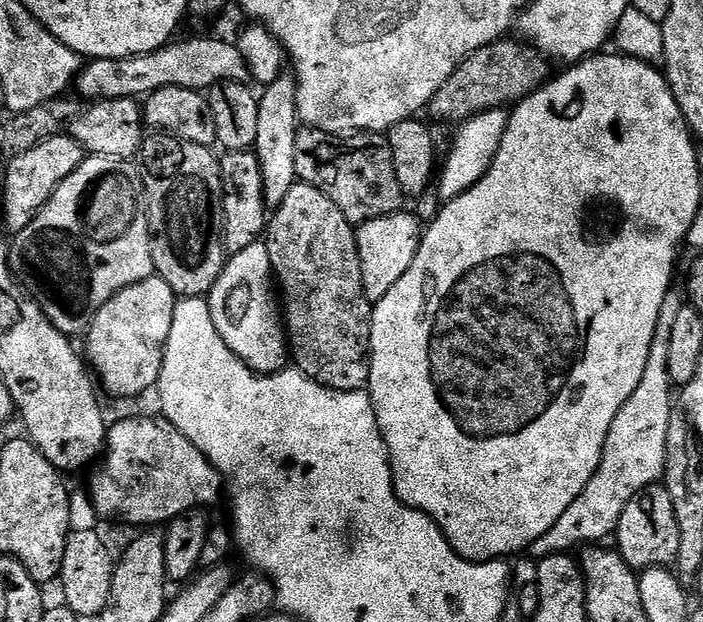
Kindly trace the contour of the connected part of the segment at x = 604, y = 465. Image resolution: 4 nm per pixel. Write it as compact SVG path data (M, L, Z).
M683 287L668 289L662 298L662 310L658 310L658 326L654 326L654 342L650 342L650 358L646 358L646 371L638 390L626 398L626 406L618 410L618 418L610 422L610 434L602 450L602 458L594 478L586 482L582 494L570 502L566 514L533 542L530 555L533 561L545 560L559 552L571 553L575 544L592 546L615 533L622 518L622 510L642 490L659 485L664 479L666 466L666 434L670 434L670 414L674 403L674 385L670 378L670 333L677 315L686 307Z

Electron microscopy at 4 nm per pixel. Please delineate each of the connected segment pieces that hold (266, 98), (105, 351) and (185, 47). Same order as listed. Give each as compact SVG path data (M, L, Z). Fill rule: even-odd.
M282 74L273 84L259 93L258 138L254 149L262 166L264 203L269 209L276 209L290 194L290 186L298 183L294 158L296 157L296 134L298 131L298 101L296 82L291 75Z
M153 274L114 294L106 306L98 309L86 333L86 360L94 369L102 388L104 383L105 390L116 396L140 396L159 385L164 347L170 338L177 299L176 292L170 290L167 282Z
M231 39L179 40L169 42L164 47L141 56L131 56L121 60L88 60L80 69L78 88L80 84L81 94L79 95L88 102L118 98L136 100L147 98L152 93L170 86L204 92L222 82L248 84L252 80L246 61L242 59L242 54Z

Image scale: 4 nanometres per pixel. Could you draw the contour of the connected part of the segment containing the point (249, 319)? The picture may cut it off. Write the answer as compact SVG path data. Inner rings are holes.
M267 243L231 253L207 301L214 326L218 326L218 334L222 334L222 342L234 350L246 367L261 374L284 371L290 360L290 349L282 323L282 308L274 291Z

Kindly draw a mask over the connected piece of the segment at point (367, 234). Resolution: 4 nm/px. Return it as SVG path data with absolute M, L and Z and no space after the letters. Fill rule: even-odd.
M407 210L368 220L356 228L358 254L362 258L362 286L369 300L375 302L386 298L386 294L390 294L391 288L398 283L398 278L410 270L418 254L421 235L422 221Z

